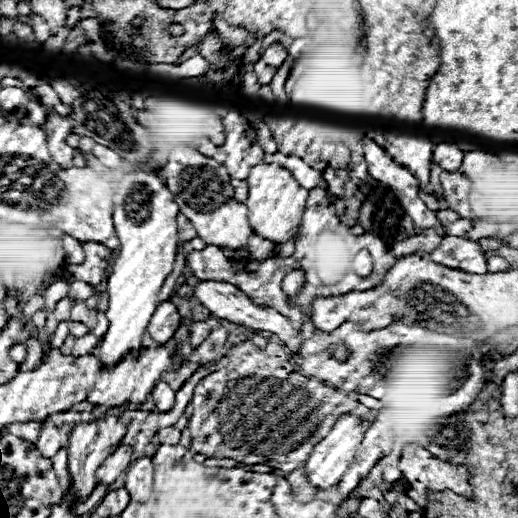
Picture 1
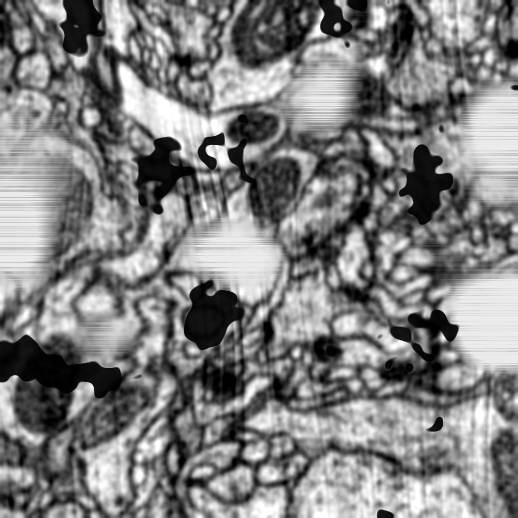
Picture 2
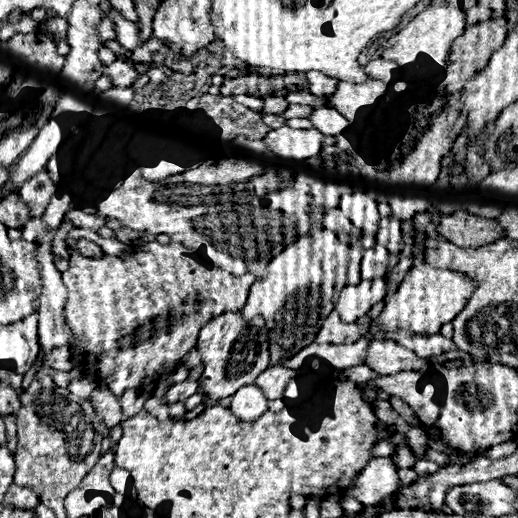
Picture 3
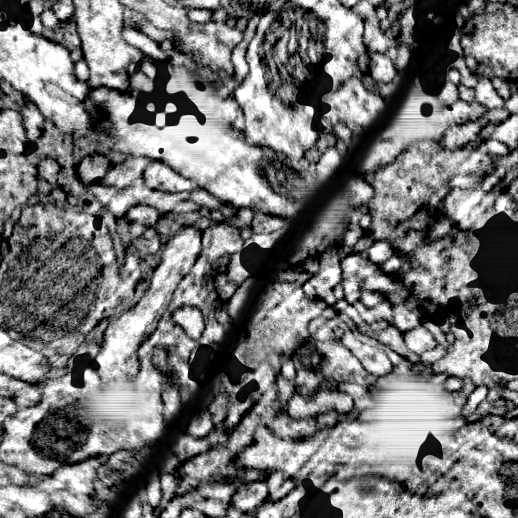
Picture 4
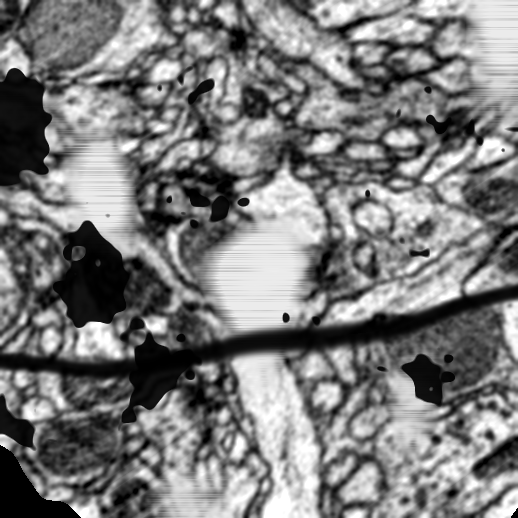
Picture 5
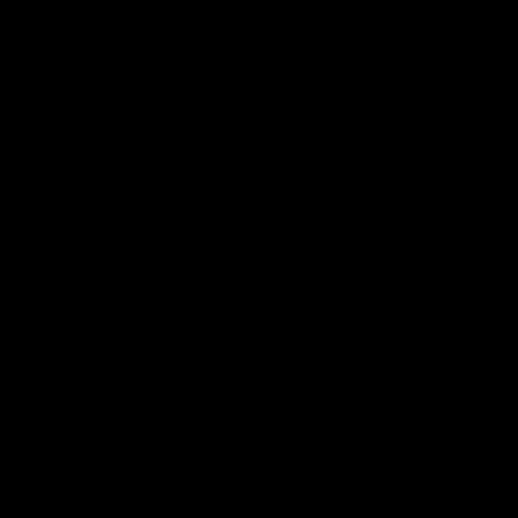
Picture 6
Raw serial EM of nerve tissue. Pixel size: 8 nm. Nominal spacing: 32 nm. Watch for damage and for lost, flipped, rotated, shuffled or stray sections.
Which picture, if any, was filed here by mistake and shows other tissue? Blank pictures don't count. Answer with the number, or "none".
3

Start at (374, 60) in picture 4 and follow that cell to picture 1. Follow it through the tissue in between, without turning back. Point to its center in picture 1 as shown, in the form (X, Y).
(12, 100)

